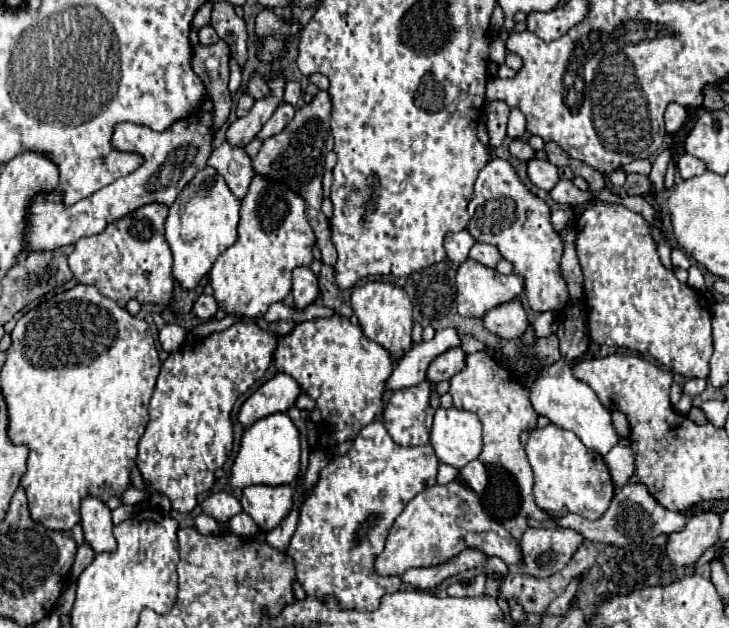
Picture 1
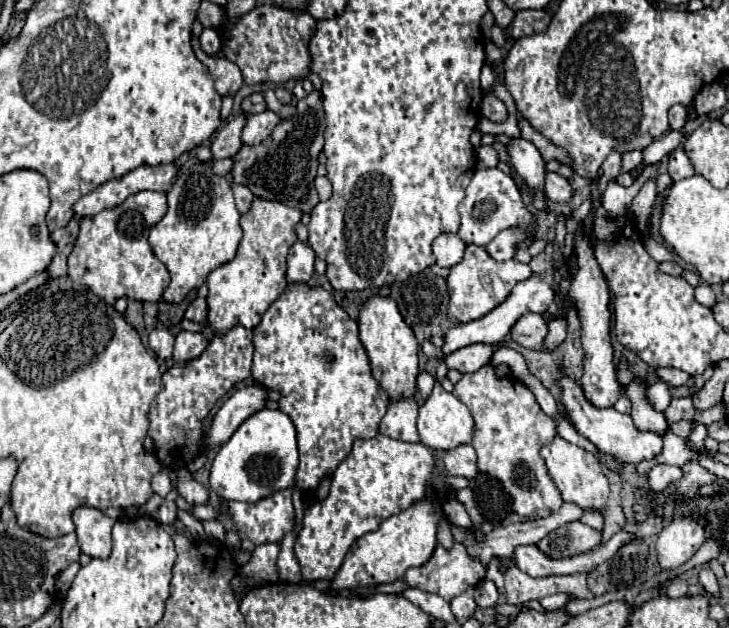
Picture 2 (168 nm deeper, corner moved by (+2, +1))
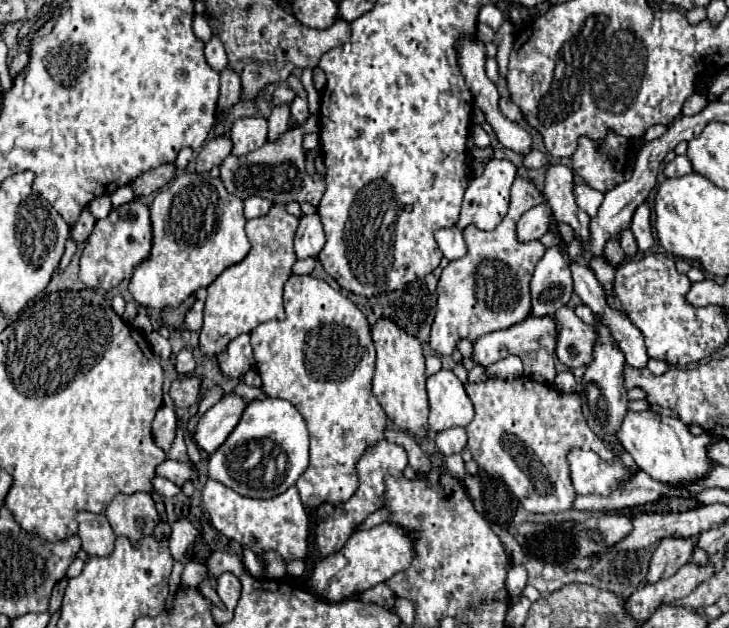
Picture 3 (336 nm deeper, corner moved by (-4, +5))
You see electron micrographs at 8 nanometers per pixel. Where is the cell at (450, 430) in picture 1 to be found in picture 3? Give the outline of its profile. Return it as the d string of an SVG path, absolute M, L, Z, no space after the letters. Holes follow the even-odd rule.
M449 369L427 379L429 393L429 431L441 433L451 427L467 427L475 415L473 403L467 397L463 383Z

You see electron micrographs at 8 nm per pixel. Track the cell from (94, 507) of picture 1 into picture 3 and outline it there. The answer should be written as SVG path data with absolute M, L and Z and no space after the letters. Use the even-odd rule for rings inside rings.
M79 511L77 513L79 523L79 537L83 543L83 551L87 555L99 555L107 557L113 553L115 533L103 513L91 513L91 511Z

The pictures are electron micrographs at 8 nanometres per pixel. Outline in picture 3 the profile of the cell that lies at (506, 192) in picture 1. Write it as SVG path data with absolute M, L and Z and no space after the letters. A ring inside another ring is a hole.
M499 159L489 161L483 175L471 179L471 183L465 191L457 227L463 231L465 227L475 225L477 229L493 231L503 221L503 217L507 215L509 201L511 201L511 185L513 185L515 179L517 179L517 167L511 161L499 161Z

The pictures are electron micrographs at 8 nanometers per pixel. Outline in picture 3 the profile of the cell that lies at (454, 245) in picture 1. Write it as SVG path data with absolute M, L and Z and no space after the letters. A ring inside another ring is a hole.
M457 227L435 231L435 241L447 261L455 261L467 253L467 245L463 241L463 233Z

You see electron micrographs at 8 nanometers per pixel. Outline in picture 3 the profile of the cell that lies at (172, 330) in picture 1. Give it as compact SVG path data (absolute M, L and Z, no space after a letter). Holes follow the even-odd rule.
M153 331L147 339L149 339L151 349L153 349L155 355L159 355L161 359L169 359L171 357L171 343L163 335L159 335L157 331Z

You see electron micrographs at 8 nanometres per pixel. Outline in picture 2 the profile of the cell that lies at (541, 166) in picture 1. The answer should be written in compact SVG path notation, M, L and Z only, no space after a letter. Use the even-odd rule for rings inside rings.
M547 173L545 191L547 191L547 197L555 203L567 203L575 195L571 183L565 177L557 175L557 173Z

